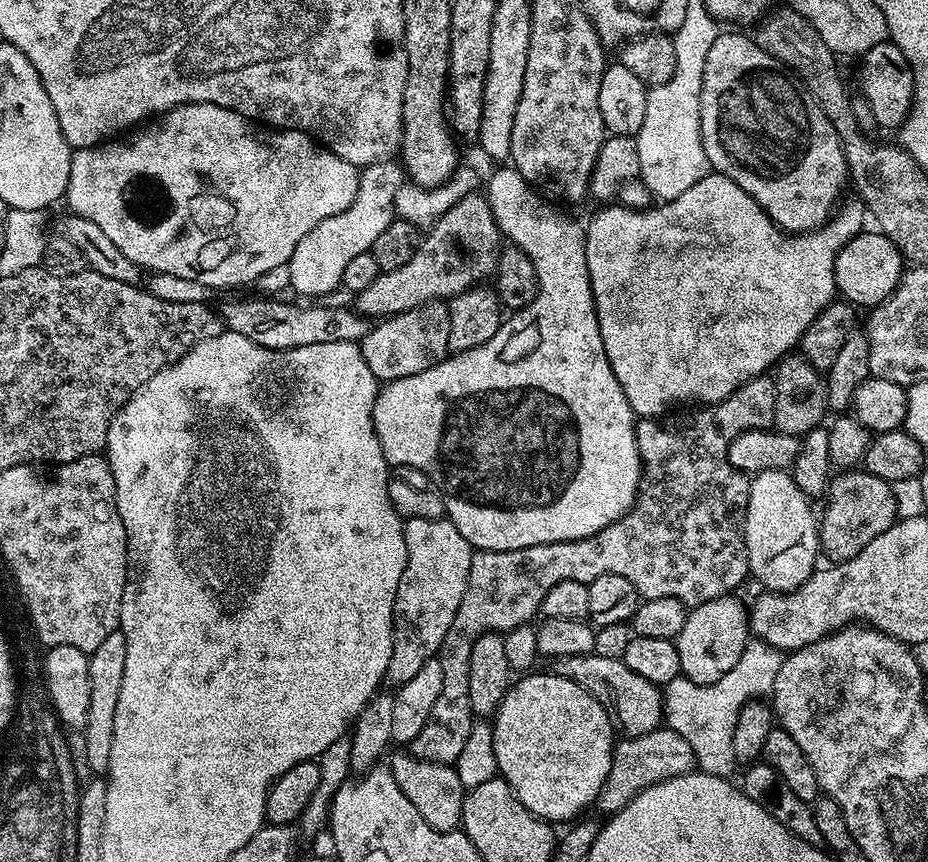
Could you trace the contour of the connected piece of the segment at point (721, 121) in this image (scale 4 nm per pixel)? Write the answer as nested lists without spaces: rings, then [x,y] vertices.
[[[721,31],[706,53],[700,95],[700,133],[711,171],[742,186],[782,232],[799,234],[821,228],[836,211],[844,183],[847,185],[850,180],[844,147],[834,126],[830,126],[830,118],[810,98],[804,83],[758,47],[751,35]]]

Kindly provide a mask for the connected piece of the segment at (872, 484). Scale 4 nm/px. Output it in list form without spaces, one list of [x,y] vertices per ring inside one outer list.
[[[844,470],[831,477],[826,493],[828,505],[824,508],[824,516],[819,521],[820,547],[829,561],[837,562],[854,558],[864,546],[869,545],[878,534],[890,527],[898,519],[892,485],[888,481],[872,476],[863,470]]]

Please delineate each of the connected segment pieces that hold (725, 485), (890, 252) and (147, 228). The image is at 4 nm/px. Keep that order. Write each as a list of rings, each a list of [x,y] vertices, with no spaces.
[[[771,375],[755,376],[750,382],[746,382],[738,390],[734,390],[722,402],[697,407],[696,412],[689,416],[665,415],[663,418],[640,418],[636,421],[636,441],[638,442],[638,454],[640,455],[640,490],[636,494],[636,501],[632,508],[622,518],[615,520],[610,526],[606,526],[600,532],[595,532],[593,536],[587,536],[585,540],[571,540],[570,542],[558,542],[557,544],[543,544],[542,546],[526,546],[522,550],[502,550],[501,552],[481,552],[473,551],[472,561],[470,562],[470,578],[466,582],[466,594],[462,594],[462,606],[458,606],[458,614],[454,614],[454,622],[450,622],[450,630],[446,630],[446,638],[442,638],[442,646],[438,653],[438,659],[442,662],[442,690],[438,693],[438,698],[430,710],[430,718],[426,718],[426,726],[418,733],[418,738],[414,738],[410,745],[411,755],[419,760],[434,762],[435,764],[455,765],[458,754],[462,754],[462,745],[466,742],[470,730],[474,723],[472,708],[468,704],[468,671],[470,670],[470,650],[474,642],[482,634],[487,632],[499,632],[501,634],[514,630],[514,626],[535,621],[542,602],[550,590],[550,586],[558,586],[558,582],[582,582],[589,584],[594,582],[602,574],[622,574],[622,578],[628,579],[634,585],[634,590],[645,600],[654,598],[678,598],[686,606],[705,604],[719,596],[726,596],[737,591],[736,587],[745,579],[749,579],[748,570],[748,551],[744,541],[744,515],[748,505],[748,486],[749,477],[740,472],[730,464],[727,458],[727,448],[731,440],[738,438],[744,431],[754,431],[756,429],[771,429],[774,418],[774,398],[776,397],[776,381]]]
[[[865,230],[858,233],[850,242],[846,242],[842,250],[838,250],[838,258],[834,262],[834,282],[837,293],[849,304],[859,306],[861,309],[864,307],[864,310],[871,310],[877,304],[881,304],[896,289],[905,271],[906,261],[901,256],[898,246],[894,246],[894,242],[890,242],[890,238],[886,238],[879,230]]]
[[[183,104],[171,108],[159,117],[160,124],[149,123],[123,138],[113,138],[103,144],[95,144],[92,148],[78,148],[72,153],[70,162],[70,182],[66,193],[66,204],[71,211],[82,218],[90,218],[130,262],[137,264],[141,270],[149,273],[177,275],[178,278],[190,278],[191,281],[205,283],[213,290],[220,288],[236,288],[239,284],[259,281],[266,270],[274,270],[274,266],[288,263],[294,254],[294,246],[318,226],[318,222],[326,222],[326,218],[334,218],[334,214],[342,214],[354,202],[358,194],[358,182],[361,169],[357,165],[346,162],[346,158],[338,158],[323,144],[307,136],[305,132],[285,132],[269,128],[257,121],[248,120],[234,110],[226,110],[213,104]]]

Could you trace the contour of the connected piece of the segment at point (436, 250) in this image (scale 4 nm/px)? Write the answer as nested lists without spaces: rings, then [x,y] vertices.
[[[473,194],[462,198],[454,202],[454,206],[450,206],[450,210],[446,210],[446,214],[442,214],[442,218],[438,218],[438,222],[427,229],[426,235],[420,241],[420,251],[414,254],[414,258],[410,258],[410,262],[406,262],[406,266],[381,272],[378,278],[374,278],[374,282],[370,282],[370,286],[366,286],[366,290],[355,293],[354,307],[366,317],[380,318],[414,310],[414,306],[422,306],[431,300],[447,302],[473,285],[483,285],[487,276],[488,279],[495,277],[501,247],[502,233],[488,205],[487,195]]]

